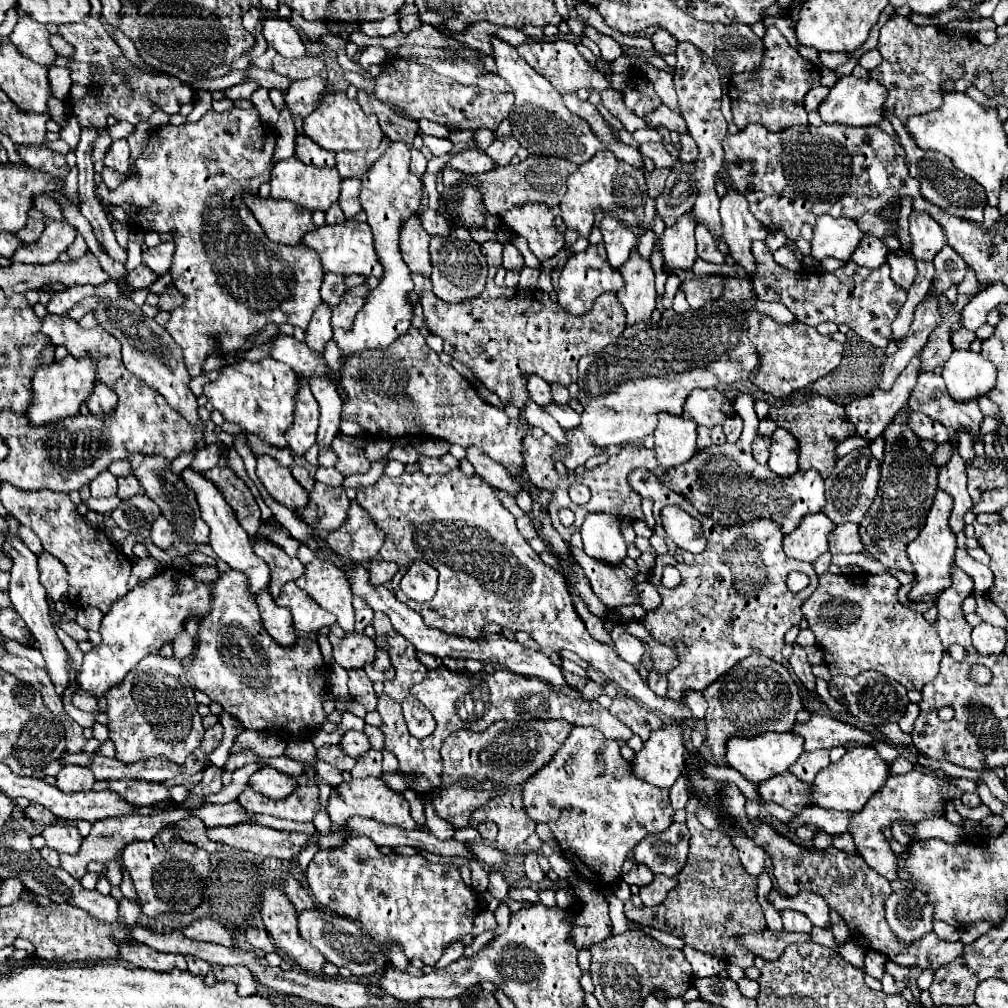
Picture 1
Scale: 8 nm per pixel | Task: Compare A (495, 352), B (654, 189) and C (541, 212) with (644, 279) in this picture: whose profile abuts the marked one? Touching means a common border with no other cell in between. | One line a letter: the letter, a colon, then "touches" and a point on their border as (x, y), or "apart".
A: touches (620, 307)
B: apart
C: apart

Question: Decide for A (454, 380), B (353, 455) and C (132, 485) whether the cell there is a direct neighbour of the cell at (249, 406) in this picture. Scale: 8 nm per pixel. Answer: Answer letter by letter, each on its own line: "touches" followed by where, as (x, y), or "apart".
A: touches (286, 364)
B: apart
C: apart

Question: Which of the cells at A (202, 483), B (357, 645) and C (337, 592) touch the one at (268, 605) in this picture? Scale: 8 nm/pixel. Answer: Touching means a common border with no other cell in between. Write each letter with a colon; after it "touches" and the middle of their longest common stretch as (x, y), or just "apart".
A: touches (261, 592)
B: apart
C: apart

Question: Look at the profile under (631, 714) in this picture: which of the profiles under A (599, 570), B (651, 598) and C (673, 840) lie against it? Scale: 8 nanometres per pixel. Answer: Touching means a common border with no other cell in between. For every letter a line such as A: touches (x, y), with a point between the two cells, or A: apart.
A: apart
B: apart
C: apart

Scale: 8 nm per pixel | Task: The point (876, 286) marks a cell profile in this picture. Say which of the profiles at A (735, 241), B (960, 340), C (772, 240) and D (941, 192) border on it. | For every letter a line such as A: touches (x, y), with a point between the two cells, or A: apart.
A: touches (753, 255)
B: apart
C: touches (767, 246)
D: apart

